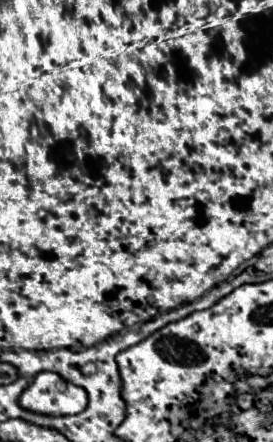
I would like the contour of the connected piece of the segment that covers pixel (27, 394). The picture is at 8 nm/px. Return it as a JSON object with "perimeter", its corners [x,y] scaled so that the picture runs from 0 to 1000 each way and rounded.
{"perimeter":[[[154,839],[81,889],[73,916],[132,934],[278,939],[315,925],[322,889],[300,876],[227,857],[212,844]]]}

